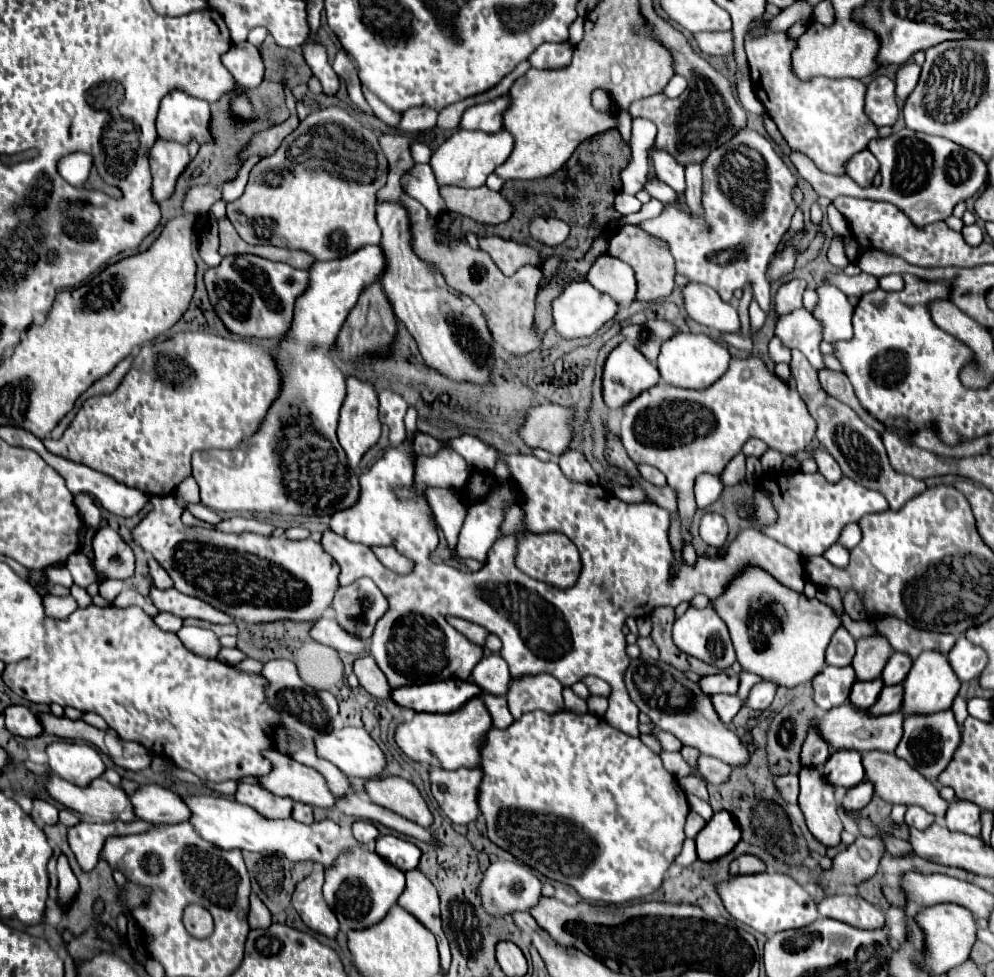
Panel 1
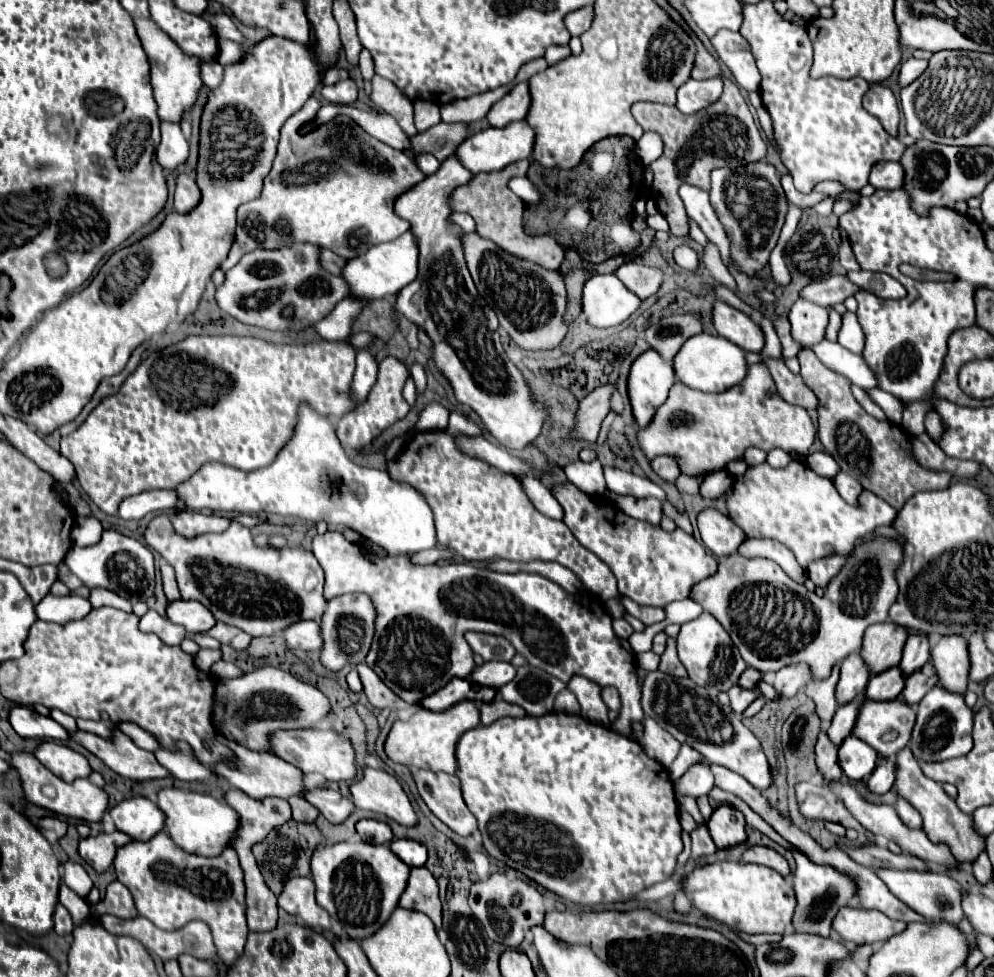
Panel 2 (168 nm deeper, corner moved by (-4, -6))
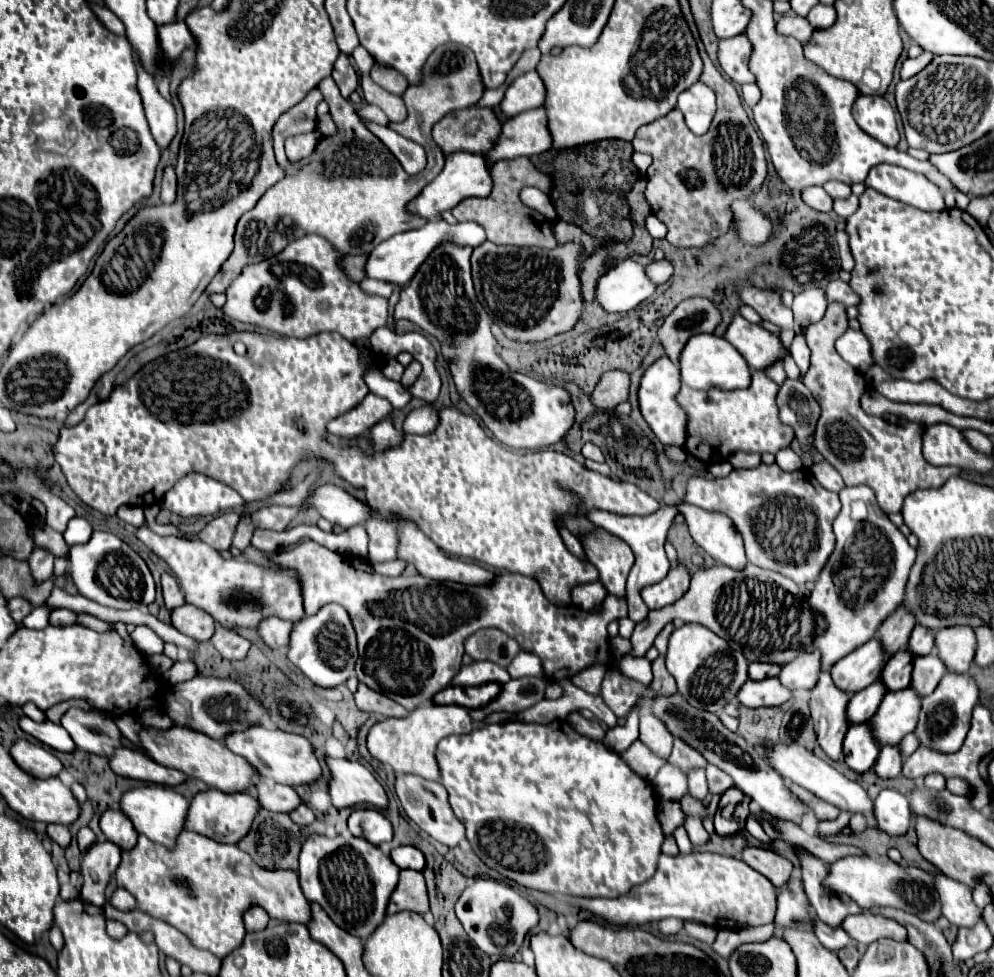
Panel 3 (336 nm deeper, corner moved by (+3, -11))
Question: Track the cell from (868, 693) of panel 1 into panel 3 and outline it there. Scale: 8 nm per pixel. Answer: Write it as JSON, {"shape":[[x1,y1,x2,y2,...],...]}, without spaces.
{"shape":[[896,652,886,666,882,668,882,676,880,682,884,684,884,688,888,692,896,692,896,690,904,690,910,686,910,672,912,672,912,662,914,656,910,652]]}

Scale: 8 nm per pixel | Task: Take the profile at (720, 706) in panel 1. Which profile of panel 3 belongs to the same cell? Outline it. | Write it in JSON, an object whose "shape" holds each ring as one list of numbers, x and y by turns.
{"shape":[[766,678,760,682,746,680,736,700,746,708,762,708,762,706,782,706,792,698,792,692,784,688,778,678]]}

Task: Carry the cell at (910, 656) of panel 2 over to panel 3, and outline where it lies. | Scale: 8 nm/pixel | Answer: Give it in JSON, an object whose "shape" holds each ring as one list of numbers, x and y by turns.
{"shape":[[914,626,910,642,908,642,908,650,914,656,928,656,932,646,934,646,934,638,932,638,930,630,924,626]]}

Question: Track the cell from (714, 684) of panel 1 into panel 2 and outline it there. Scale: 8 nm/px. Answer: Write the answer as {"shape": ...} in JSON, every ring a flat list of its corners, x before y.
{"shape":[[747,667,747,671,741,675,741,679,739,679,739,685,741,687,755,687,759,681,763,681,763,677,765,677,765,673,761,673,761,671,757,671,757,669,753,669,753,667]]}

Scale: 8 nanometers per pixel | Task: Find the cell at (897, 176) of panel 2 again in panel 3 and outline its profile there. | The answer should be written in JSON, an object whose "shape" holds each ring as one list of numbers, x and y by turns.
{"shape":[[874,166,864,184,884,196,912,204,920,210,944,210,940,188,936,188,936,184,932,184,924,174,916,174,900,166]]}

